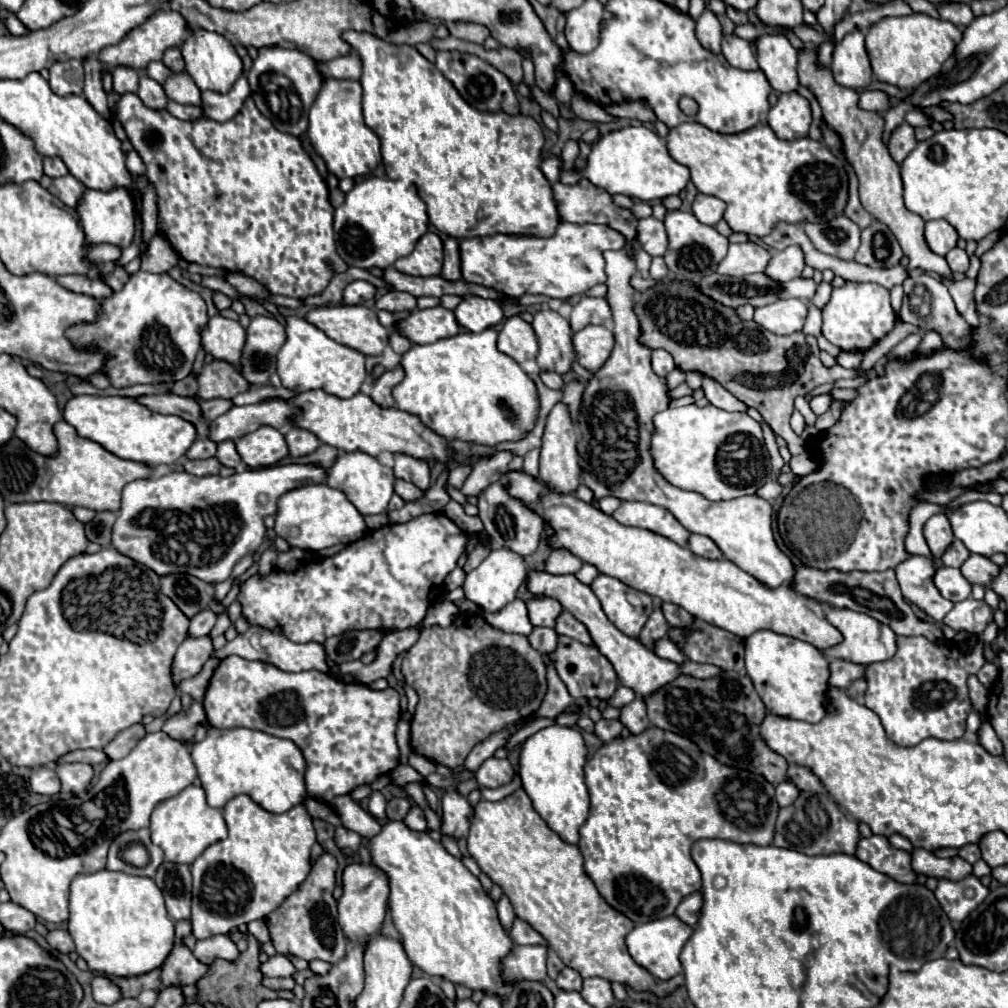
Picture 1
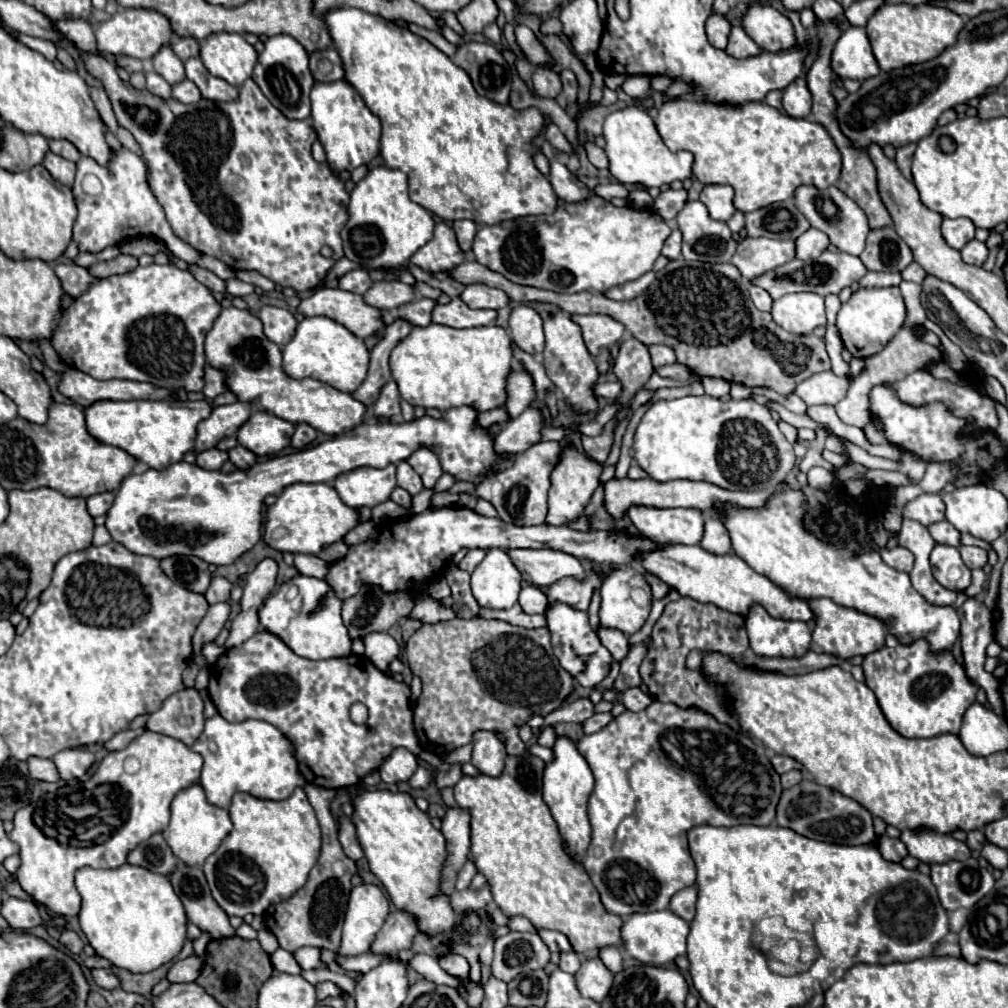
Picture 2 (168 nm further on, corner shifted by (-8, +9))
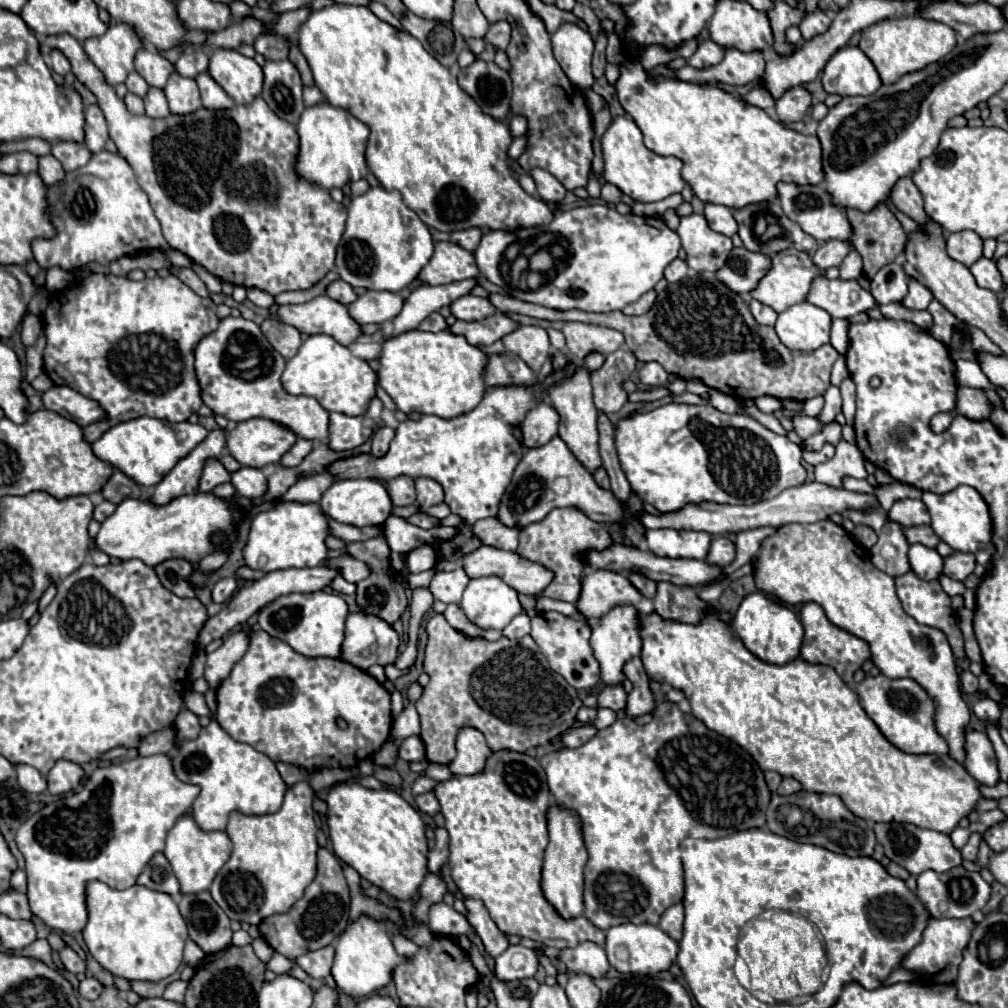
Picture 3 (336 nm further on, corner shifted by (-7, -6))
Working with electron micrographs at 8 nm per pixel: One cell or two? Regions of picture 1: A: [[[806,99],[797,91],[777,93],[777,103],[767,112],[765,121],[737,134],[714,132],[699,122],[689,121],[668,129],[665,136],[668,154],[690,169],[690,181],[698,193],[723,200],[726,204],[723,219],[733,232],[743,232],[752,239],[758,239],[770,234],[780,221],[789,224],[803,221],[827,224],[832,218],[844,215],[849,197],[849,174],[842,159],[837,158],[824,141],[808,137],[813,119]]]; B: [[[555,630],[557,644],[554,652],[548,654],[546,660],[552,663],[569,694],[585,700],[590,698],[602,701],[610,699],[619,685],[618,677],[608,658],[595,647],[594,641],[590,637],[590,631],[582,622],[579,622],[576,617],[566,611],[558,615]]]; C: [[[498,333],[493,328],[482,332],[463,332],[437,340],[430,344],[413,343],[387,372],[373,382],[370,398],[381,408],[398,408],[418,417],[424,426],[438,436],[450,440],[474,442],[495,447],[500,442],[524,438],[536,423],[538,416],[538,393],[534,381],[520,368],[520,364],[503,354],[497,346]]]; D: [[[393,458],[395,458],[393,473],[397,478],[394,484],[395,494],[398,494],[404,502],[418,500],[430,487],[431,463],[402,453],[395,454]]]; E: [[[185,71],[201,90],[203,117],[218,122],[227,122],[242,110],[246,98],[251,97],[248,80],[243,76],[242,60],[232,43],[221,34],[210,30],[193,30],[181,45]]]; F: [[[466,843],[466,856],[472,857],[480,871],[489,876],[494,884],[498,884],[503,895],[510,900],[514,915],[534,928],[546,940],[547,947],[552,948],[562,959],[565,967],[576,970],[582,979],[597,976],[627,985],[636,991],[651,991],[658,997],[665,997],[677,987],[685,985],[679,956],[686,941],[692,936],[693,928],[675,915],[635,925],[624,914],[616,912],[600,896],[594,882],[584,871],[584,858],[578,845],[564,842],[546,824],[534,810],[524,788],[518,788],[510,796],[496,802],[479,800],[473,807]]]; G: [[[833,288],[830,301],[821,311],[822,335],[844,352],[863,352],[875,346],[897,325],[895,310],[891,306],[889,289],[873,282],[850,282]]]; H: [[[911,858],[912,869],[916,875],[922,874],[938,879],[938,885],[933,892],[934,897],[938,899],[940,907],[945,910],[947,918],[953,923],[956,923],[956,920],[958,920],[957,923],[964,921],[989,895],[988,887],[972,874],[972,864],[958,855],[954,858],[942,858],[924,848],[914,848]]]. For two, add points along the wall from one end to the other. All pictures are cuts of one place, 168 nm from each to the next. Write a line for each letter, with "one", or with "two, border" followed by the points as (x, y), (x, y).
A: two, border (764, 121), (781, 139), (807, 136)
B: two, border (557, 635), (568, 635), (582, 643), (593, 645)
C: two, border (397, 362), (403, 372), (403, 377), (392, 389), (395, 406)
D: two, border (397, 479), (401, 478), (410, 481), (423, 491)
E: two, border (242, 76), (226, 93), (220, 93), (211, 89), (203, 89), (201, 91)
F: two, border (635, 925), (624, 937), (629, 955), (659, 979), (665, 980), (677, 973), (682, 974)
G: one
H: two, border (971, 874), (969, 873), (958, 879), (938, 879)

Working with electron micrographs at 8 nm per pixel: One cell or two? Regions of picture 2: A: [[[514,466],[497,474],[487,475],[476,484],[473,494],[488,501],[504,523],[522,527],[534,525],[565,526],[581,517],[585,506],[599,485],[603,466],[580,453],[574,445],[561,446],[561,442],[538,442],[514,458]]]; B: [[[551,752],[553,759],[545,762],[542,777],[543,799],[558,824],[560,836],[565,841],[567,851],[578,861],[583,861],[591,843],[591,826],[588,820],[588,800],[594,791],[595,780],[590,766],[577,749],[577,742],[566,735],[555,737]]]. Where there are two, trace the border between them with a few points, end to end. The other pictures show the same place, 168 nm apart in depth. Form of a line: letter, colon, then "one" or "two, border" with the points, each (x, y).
A: two, border (561, 446), (557, 461), (548, 477), (550, 486), (546, 498), (546, 522)
B: one

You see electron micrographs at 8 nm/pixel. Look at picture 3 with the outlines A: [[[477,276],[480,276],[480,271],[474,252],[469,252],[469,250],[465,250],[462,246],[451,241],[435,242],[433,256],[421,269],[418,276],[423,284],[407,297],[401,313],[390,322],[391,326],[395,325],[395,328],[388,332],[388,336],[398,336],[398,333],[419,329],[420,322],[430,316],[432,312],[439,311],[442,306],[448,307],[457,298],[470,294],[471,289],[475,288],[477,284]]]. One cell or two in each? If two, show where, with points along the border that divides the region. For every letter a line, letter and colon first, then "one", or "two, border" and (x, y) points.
A: two, border (475, 278), (469, 277), (437, 285), (423, 283)

